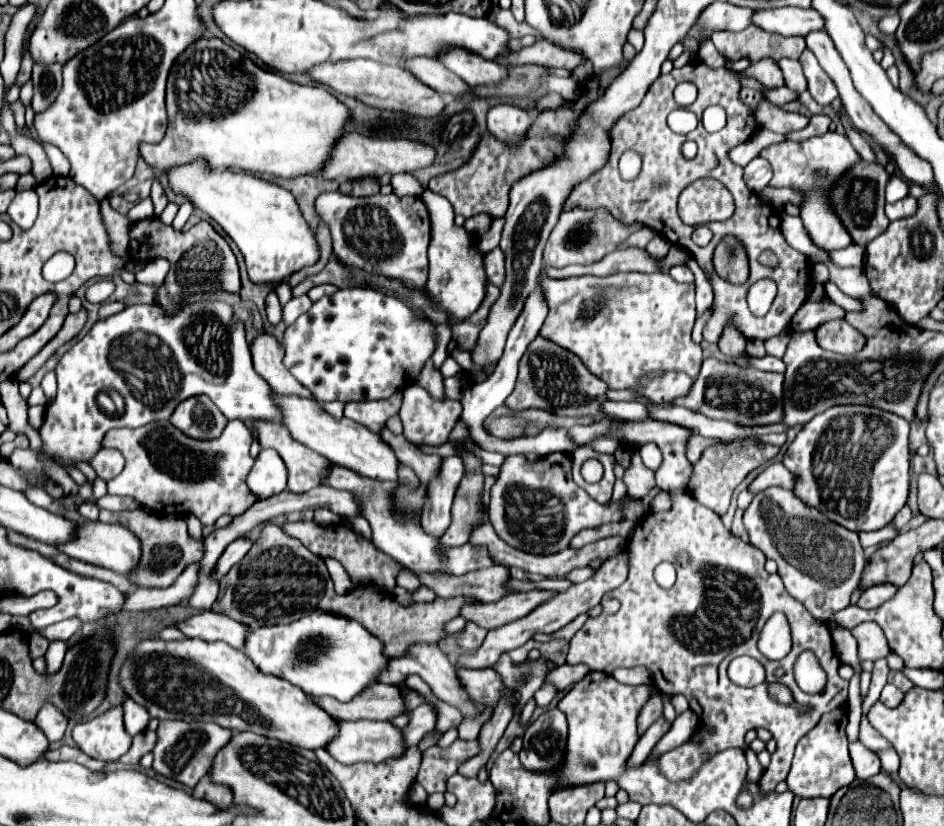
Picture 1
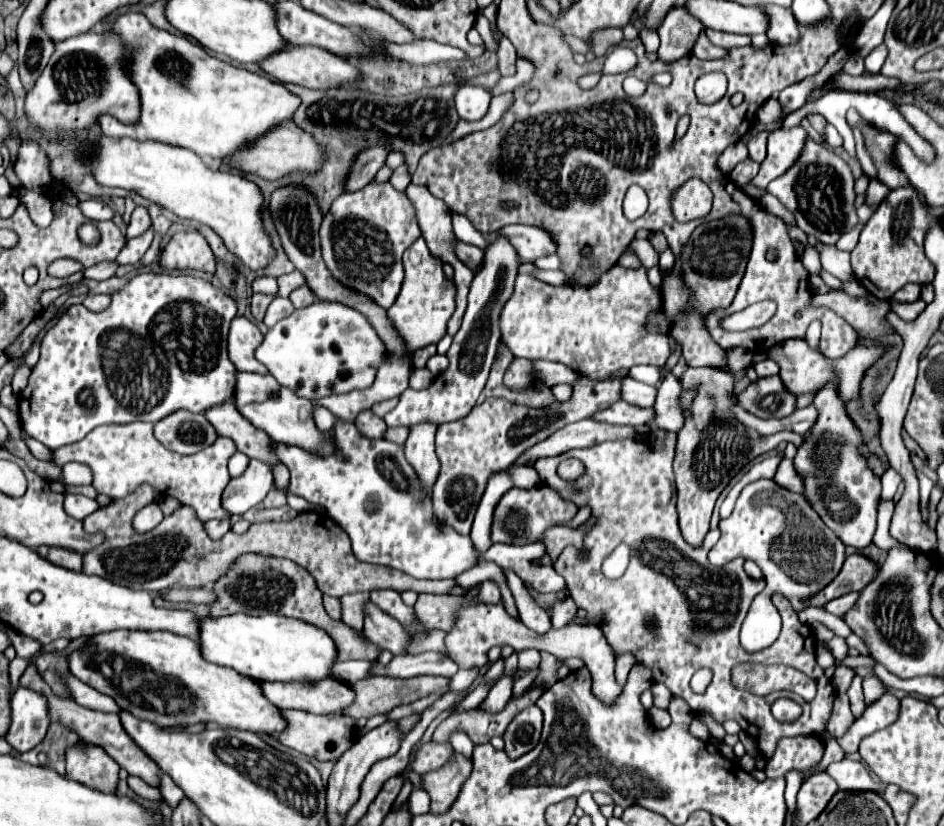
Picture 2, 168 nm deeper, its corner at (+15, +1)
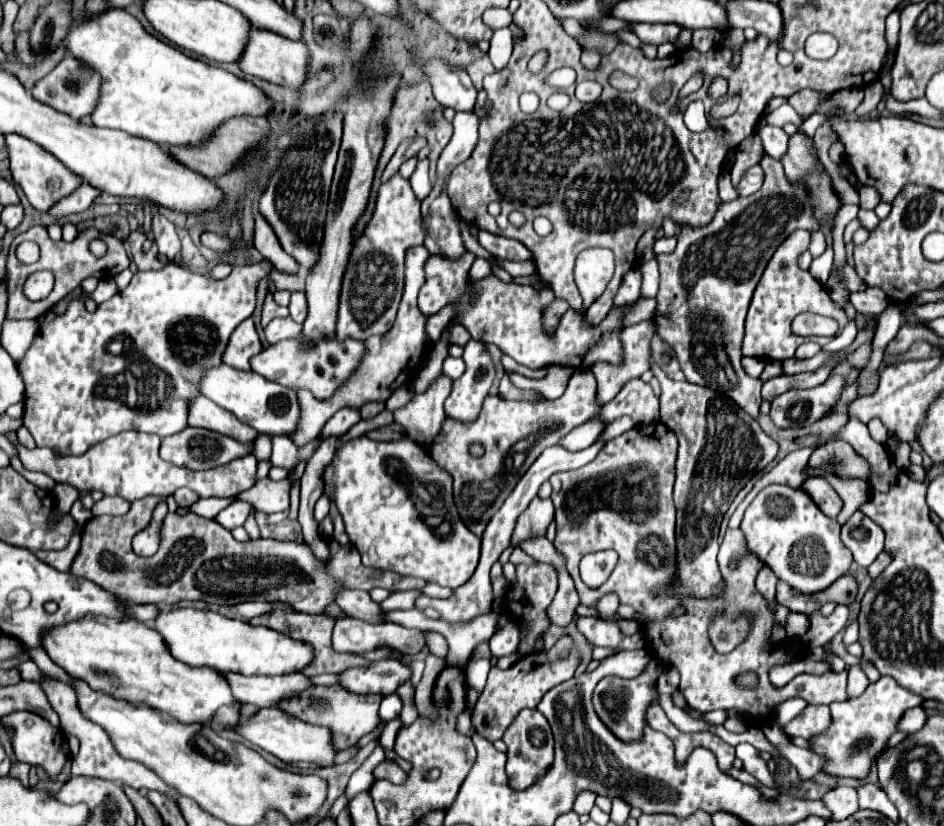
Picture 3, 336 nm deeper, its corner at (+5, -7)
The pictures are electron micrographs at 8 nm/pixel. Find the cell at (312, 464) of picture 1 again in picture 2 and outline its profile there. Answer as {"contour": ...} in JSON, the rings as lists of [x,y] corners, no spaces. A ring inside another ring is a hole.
{"contour":[[[225,401],[221,405],[213,405],[209,407],[205,413],[209,423],[213,423],[213,427],[217,429],[217,433],[221,437],[229,437],[235,441],[237,449],[245,455],[249,455],[251,459],[259,459],[265,461],[269,465],[279,463],[277,457],[271,453],[269,447],[269,437],[265,431],[255,429],[237,409],[231,401]]]}

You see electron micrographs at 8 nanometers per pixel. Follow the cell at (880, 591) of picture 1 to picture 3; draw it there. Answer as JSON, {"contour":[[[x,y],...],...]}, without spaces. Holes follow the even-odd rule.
{"contour":[[[837,605],[835,611],[825,619],[821,613],[813,613],[809,617],[811,629],[805,633],[803,643],[807,647],[823,647],[827,641],[831,641],[841,629],[847,627],[849,621],[849,607],[847,605]]]}

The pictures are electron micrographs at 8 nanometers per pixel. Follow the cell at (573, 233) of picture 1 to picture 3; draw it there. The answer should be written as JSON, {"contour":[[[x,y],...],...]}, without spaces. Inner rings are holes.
{"contour":[[[479,231],[479,243],[495,257],[503,257],[509,261],[529,261],[533,255],[529,249],[525,249],[525,245],[521,245],[515,239],[507,239],[507,237],[499,237],[499,235],[491,235],[487,231]]]}

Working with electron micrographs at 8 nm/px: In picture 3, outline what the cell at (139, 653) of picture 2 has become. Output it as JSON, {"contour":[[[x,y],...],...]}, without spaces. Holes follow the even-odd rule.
{"contour":[[[87,615],[87,619],[45,633],[43,649],[57,665],[85,681],[91,689],[129,703],[145,703],[183,723],[209,723],[219,707],[241,707],[231,695],[223,673],[211,667],[191,667],[175,659],[163,637],[135,619],[115,621]]]}

